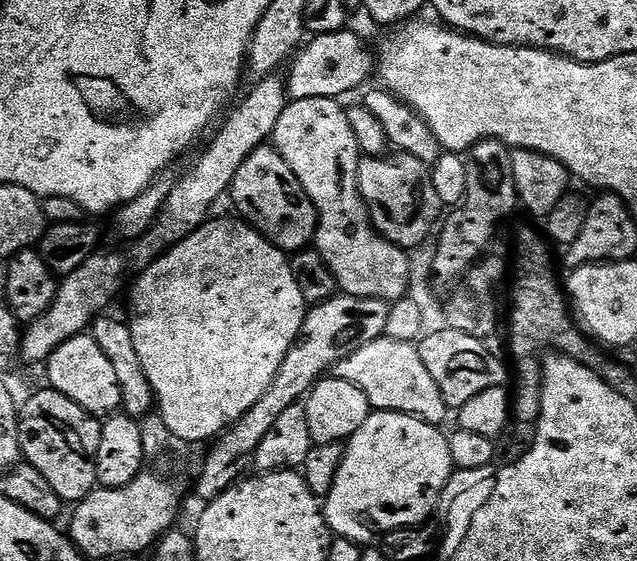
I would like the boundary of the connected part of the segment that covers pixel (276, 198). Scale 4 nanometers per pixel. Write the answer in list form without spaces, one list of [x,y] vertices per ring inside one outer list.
[[[275,147],[258,148],[249,154],[249,158],[245,158],[231,183],[229,200],[235,203],[236,210],[240,212],[236,213],[246,223],[282,252],[294,254],[312,247],[315,231],[319,229],[319,212],[309,194],[305,194],[301,182],[297,182],[297,174],[289,170],[289,162],[281,158]]]

